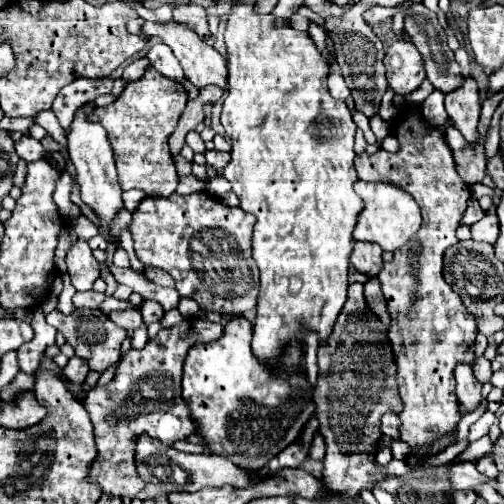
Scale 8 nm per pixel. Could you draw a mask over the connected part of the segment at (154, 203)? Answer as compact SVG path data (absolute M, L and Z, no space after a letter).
M174 192L168 198L146 196L134 212L130 232L142 266L168 272L180 296L194 298L202 310L242 316L256 306L260 284L250 250L254 222L252 214L224 206L206 192L190 196Z

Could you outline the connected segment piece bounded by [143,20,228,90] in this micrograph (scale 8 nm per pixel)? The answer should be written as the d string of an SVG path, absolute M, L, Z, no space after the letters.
M146 22L144 24L144 34L150 36L158 36L164 44L168 44L174 52L174 56L180 60L186 78L196 86L196 88L204 88L208 84L214 84L222 90L228 90L228 64L222 58L220 52L216 52L212 46L208 46L202 38L196 38L196 34L192 34L192 30L188 30L186 26L176 26L176 22L166 22L166 24L156 24L156 22Z

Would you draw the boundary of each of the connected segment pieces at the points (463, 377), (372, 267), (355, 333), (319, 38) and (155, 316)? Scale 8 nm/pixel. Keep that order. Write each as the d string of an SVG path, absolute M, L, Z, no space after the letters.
M460 364L454 374L456 374L456 396L462 404L462 408L468 410L468 412L478 408L480 402L482 402L482 394L480 394L482 384L474 378L472 366Z
M356 242L350 254L350 264L354 264L358 272L366 274L368 278L376 278L382 270L382 250L368 242Z
M352 284L348 288L348 300L334 324L332 334L322 340L318 348L318 382L314 388L314 404L316 404L316 418L320 422L320 434L326 442L326 458L320 482L324 482L324 490L328 494L346 494L348 498L360 496L362 490L372 490L376 480L372 474L376 472L374 466L374 452L378 448L380 434L380 418L386 410L400 412L400 398L396 394L396 364L394 354L388 342L388 328L368 310L368 304L362 294L362 284Z
M310 20L310 28L308 28L308 32L310 32L312 40L316 42L316 46L322 50L322 54L330 60L332 56L328 54L328 48L326 48L326 32L324 32L324 28L320 28L316 22L312 22L312 20Z
M146 300L144 302L144 306L142 306L142 318L144 318L144 322L146 324L152 324L152 322L160 322L162 320L162 316L164 316L164 310L162 310L162 306L158 304L158 302L150 302L150 300Z

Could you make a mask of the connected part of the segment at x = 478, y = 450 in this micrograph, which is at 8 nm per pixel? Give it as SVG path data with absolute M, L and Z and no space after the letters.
M488 435L483 436L477 441L471 442L467 449L462 454L460 454L458 459L467 461L476 460L487 454L492 447L493 443L490 437Z

